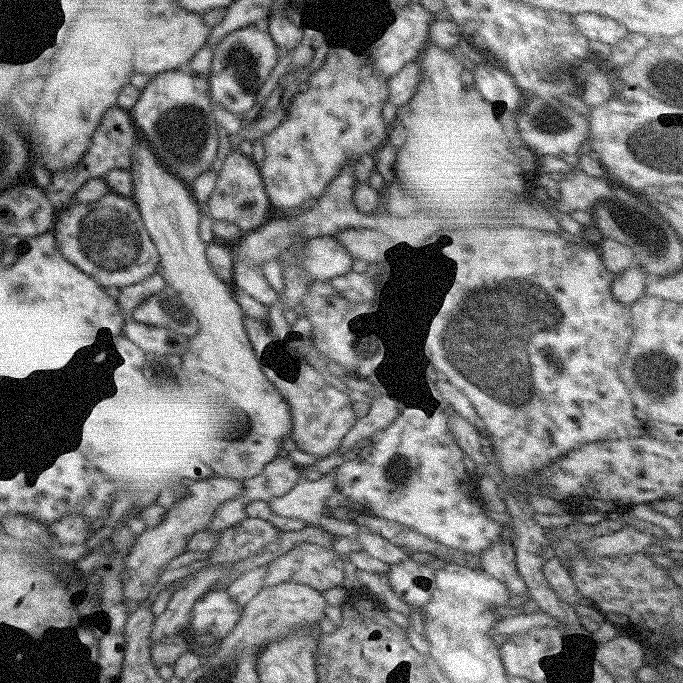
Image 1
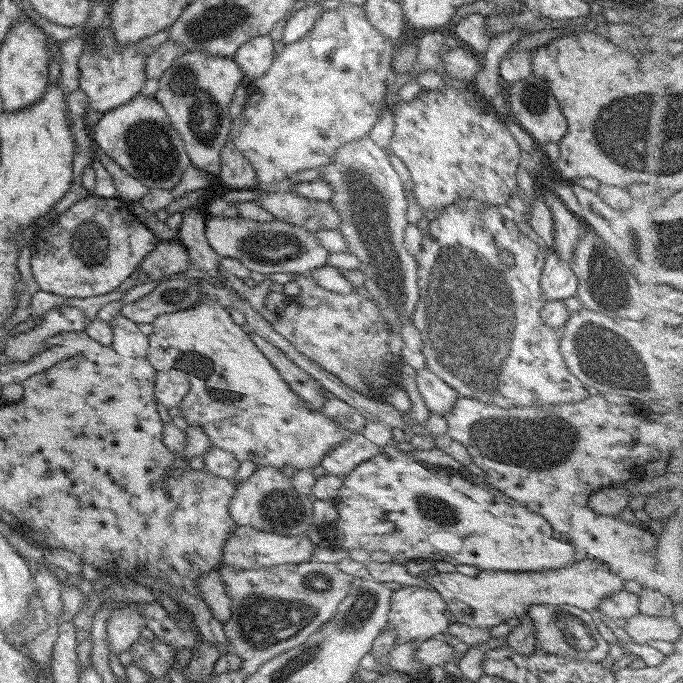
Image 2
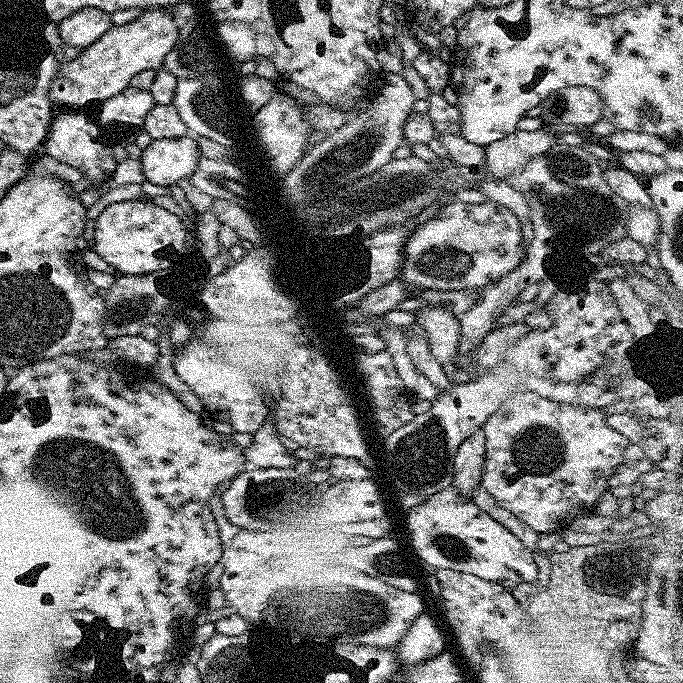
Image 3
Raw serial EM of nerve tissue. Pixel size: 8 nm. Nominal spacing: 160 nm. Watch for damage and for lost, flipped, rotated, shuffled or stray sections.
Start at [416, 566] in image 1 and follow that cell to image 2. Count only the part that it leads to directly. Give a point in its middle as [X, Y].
[419, 612]

